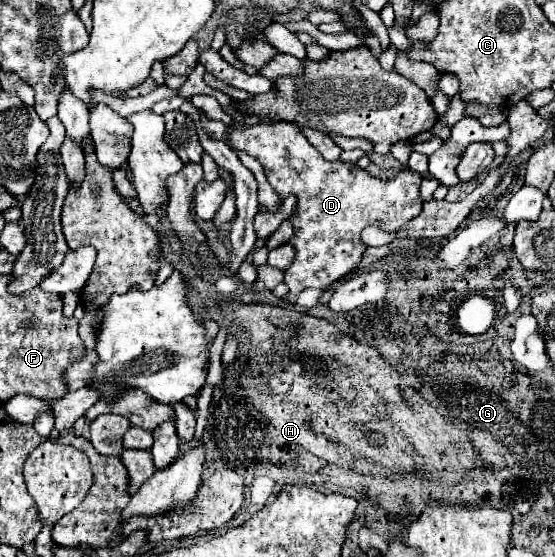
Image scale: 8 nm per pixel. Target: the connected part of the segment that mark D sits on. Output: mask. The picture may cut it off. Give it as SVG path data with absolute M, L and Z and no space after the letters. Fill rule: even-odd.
M202 115L202 123L204 123L206 131L212 131L212 135L216 139L228 141L234 149L254 155L266 169L268 183L274 187L274 191L280 195L280 199L284 199L290 193L294 193L298 197L298 207L290 215L290 221L296 227L294 237L290 239L290 245L296 247L296 259L292 261L290 269L284 271L284 283L290 287L286 301L290 301L290 303L296 303L298 293L308 287L328 289L334 281L338 281L340 277L344 277L346 273L350 273L356 267L356 263L362 257L362 251L366 249L360 241L360 233L366 225L376 225L382 231L396 233L404 223L408 223L412 217L416 217L422 211L422 201L420 201L420 193L418 193L422 179L418 173L414 173L410 169L402 169L392 181L380 181L376 177L370 177L364 169L356 167L354 163L342 163L342 161L330 163L320 155L320 151L316 147L312 147L306 141L306 137L300 133L300 129L292 129L288 125L290 121L278 121L276 125L250 125L244 131L230 129L228 135L226 135L226 125L220 121L208 121Z

